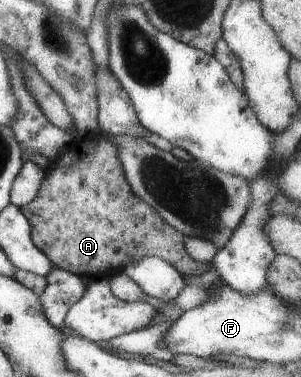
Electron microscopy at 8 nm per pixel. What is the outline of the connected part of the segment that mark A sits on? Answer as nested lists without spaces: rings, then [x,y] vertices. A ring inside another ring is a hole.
[[[89,134],[67,144],[63,154],[46,169],[37,194],[26,205],[20,206],[20,211],[27,219],[29,236],[36,248],[54,266],[82,277],[108,277],[119,272],[119,268],[127,262],[135,262],[145,256],[165,260],[182,276],[199,276],[212,265],[210,262],[193,260],[185,250],[183,235],[163,222],[159,214],[131,190],[123,174],[123,165],[117,158],[117,146],[99,135]]]

